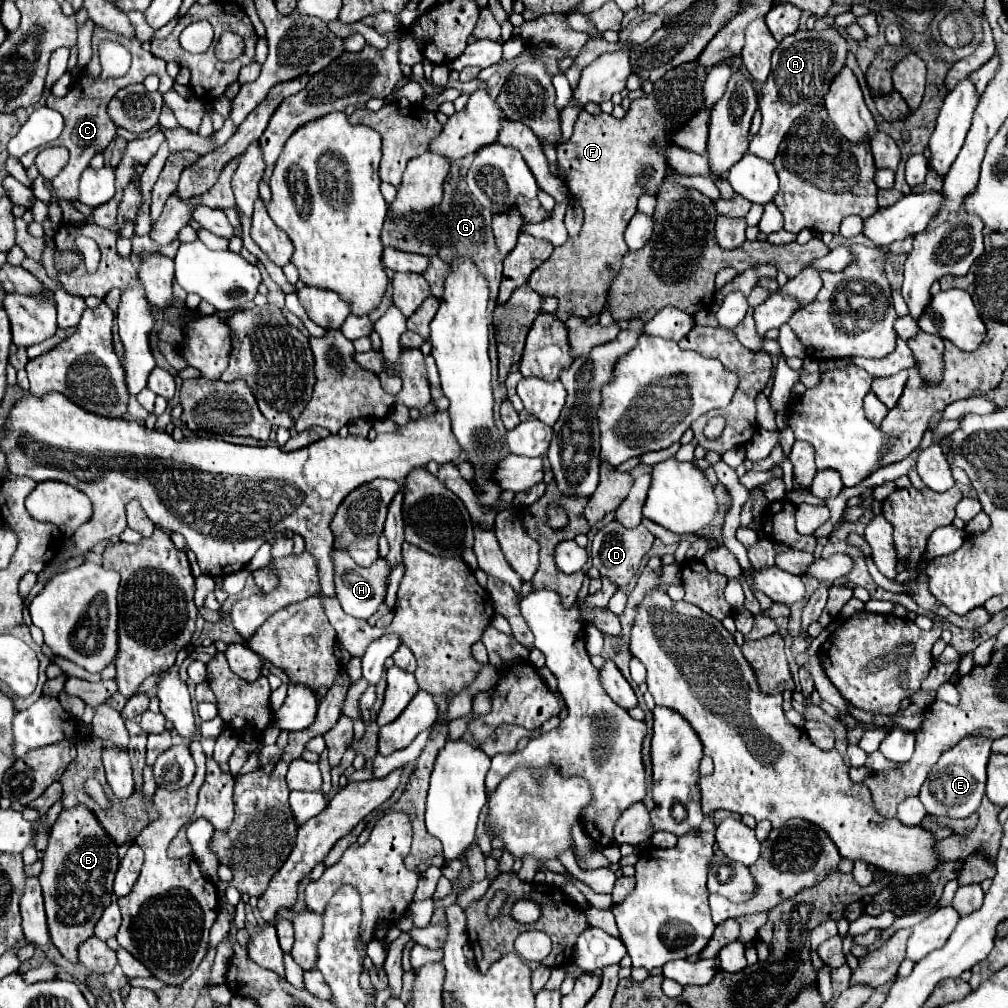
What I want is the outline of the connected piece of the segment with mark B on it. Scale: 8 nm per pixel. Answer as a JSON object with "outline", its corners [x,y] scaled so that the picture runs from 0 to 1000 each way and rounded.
{"outline":[[[75,799],[58,809],[50,824],[42,856],[44,860],[38,872],[44,886],[52,936],[67,953],[75,955],[77,938],[93,928],[95,914],[111,896],[111,874],[117,862],[117,838],[107,830],[95,809],[89,807],[85,799]]]}

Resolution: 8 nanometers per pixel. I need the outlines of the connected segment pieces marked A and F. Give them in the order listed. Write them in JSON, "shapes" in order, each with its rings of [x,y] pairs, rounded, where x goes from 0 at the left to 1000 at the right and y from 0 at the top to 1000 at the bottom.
{"shapes":[[[[827,25],[815,31],[794,29],[772,43],[772,47],[766,53],[766,70],[756,86],[754,96],[756,124],[744,140],[744,152],[760,160],[766,160],[770,156],[772,144],[782,132],[784,124],[800,110],[802,104],[815,104],[817,94],[821,92],[827,76],[839,64],[839,55],[841,43]]],[[[692,61],[673,64],[649,82],[647,92],[629,98],[617,118],[605,112],[593,112],[589,116],[577,110],[567,136],[552,146],[554,160],[563,172],[562,184],[565,193],[579,205],[579,223],[573,235],[550,247],[548,255],[526,273],[524,281],[534,291],[556,299],[552,313],[558,318],[562,318],[562,311],[591,314],[597,309],[605,281],[615,271],[617,257],[623,251],[619,227],[631,211],[631,199],[637,191],[653,191],[663,172],[659,146],[665,146],[669,142],[665,136],[700,106],[698,88],[694,88],[698,78],[700,66]]]]}

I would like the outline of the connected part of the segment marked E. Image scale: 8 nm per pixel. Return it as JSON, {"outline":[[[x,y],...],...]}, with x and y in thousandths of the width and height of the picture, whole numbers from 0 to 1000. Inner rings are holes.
{"outline":[[[956,731],[950,739],[946,739],[942,745],[938,745],[933,755],[925,761],[923,771],[917,775],[913,783],[913,795],[919,801],[923,809],[929,811],[946,811],[956,813],[964,809],[974,791],[976,791],[976,779],[978,779],[978,759],[984,749],[984,733],[982,731]]]}

